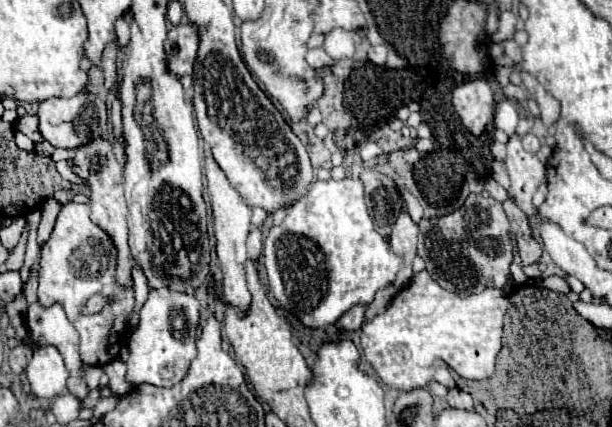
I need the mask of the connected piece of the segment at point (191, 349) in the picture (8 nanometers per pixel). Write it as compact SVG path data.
M151 288L147 302L141 306L137 328L129 340L127 358L127 382L133 386L153 384L153 386L175 386L185 374L195 358L195 338L199 322L199 300L189 292L173 292L169 288Z

